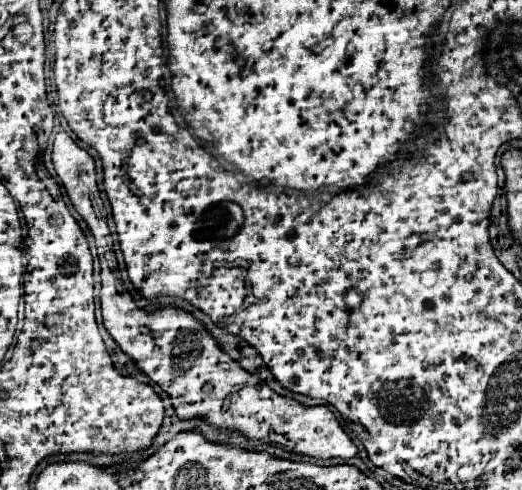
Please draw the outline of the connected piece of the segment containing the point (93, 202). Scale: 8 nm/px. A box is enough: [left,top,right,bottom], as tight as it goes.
[51,131,117,273]

